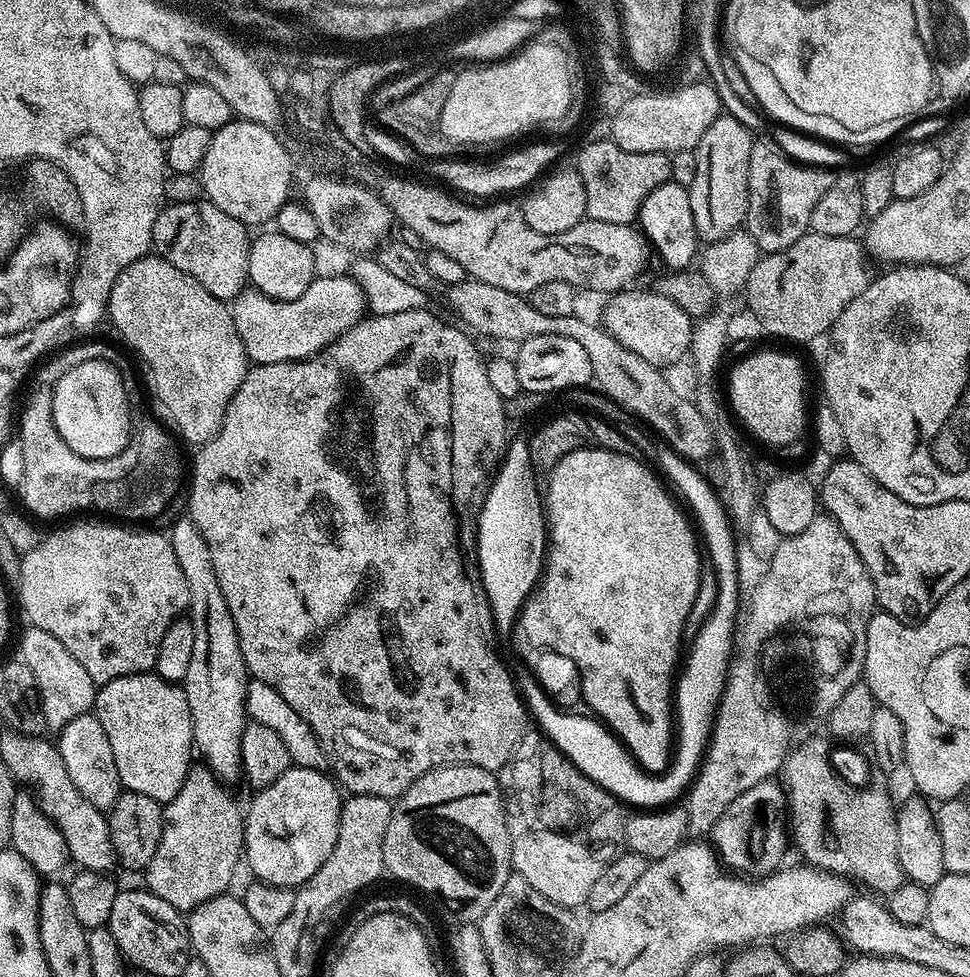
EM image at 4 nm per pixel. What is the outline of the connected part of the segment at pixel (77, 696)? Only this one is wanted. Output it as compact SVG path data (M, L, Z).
M31 626L25 627L25 629L24 637L20 640L20 652L24 655L21 656L23 663L27 664L34 674L34 682L40 698L40 713L44 715L45 729L65 728L70 722L74 722L74 718L91 713L96 703L98 686L90 678L90 674L86 674L82 662L78 662L78 658L74 658L74 654L70 654L70 650L66 650L66 646L62 646L62 642L58 642L58 638L54 638L54 634L46 634L46 630L38 630Z

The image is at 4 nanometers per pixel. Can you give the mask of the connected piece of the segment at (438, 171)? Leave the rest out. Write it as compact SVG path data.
M528 144L525 148L524 145L517 147L516 153L511 156L511 159L506 159L503 163L500 162L500 167L496 169L491 169L488 162L471 164L468 160L440 160L441 158L428 158L423 161L425 172L423 175L427 177L429 181L439 182L441 185L447 186L457 193L467 194L472 198L496 198L499 197L496 196L499 192L512 192L515 188L524 187L524 189L527 189L537 177L547 173L549 169L551 169L548 167L550 167L559 156L560 148L556 144Z

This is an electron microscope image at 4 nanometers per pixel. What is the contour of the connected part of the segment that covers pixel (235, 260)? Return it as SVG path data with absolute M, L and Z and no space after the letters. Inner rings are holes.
M207 198L195 204L168 204L161 207L152 231L152 248L170 266L178 266L182 274L190 274L214 298L231 302L243 291L248 280L248 250L250 247L249 225L230 218L226 210L218 210Z

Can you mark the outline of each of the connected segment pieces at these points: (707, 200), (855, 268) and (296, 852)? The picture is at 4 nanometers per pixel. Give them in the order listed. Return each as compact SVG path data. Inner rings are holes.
M722 114L696 145L698 174L694 174L694 182L688 192L696 234L701 241L720 240L747 221L748 171L753 139L753 133L742 122L729 114Z
M809 230L798 242L786 246L786 250L769 252L761 255L756 265L750 270L744 284L743 295L748 295L746 308L762 322L765 333L780 340L812 340L815 336L827 333L836 324L836 319L862 294L862 290L870 282L864 270L865 257L859 243L856 244L848 236L833 236L827 231Z
M293 766L282 778L253 795L256 797L248 808L248 816L243 817L242 852L257 881L295 890L330 856L337 842L342 795L337 781L324 774L316 768Z

